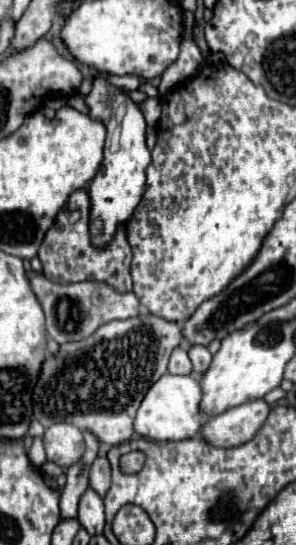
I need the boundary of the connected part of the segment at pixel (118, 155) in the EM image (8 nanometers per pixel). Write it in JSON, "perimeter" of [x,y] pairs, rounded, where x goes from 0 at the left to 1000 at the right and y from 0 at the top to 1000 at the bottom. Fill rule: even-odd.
{"perimeter":[[[361,136],[314,139],[314,161],[287,176],[287,191],[301,198],[307,220],[334,220],[361,235],[355,268],[348,268],[348,294],[334,305],[334,316],[301,338],[301,360],[307,360],[307,444],[328,455],[348,455],[382,440],[389,422],[409,411],[429,411],[443,400],[456,378],[476,371],[476,360],[490,352],[490,312],[510,297],[510,279],[497,272],[490,253],[490,217],[470,194],[429,176],[429,169],[402,158],[382,158],[361,150]]]}

